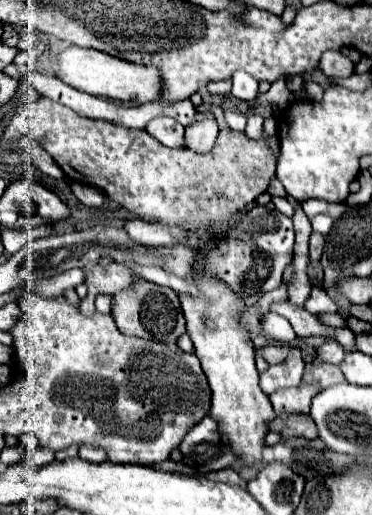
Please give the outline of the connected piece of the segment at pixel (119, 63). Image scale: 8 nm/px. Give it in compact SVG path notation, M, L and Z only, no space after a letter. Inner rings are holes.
M70 45L58 55L58 79L78 91L118 101L150 103L158 101L158 97L162 95L162 75L152 65L134 65L130 61L110 57L108 53L74 45Z

